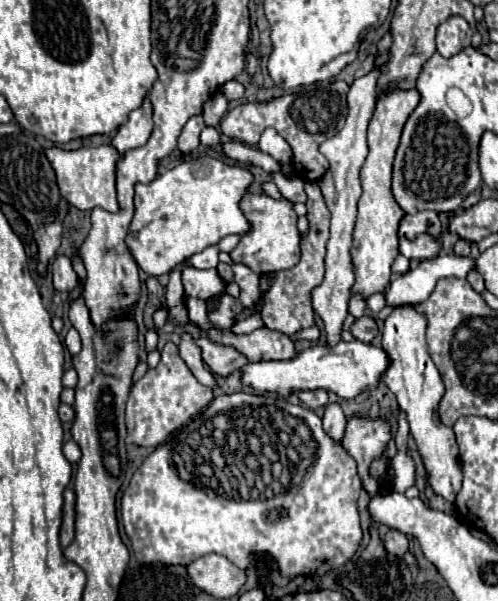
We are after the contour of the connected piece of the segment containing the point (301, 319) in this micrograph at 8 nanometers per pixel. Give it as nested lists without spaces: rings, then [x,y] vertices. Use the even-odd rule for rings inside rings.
[[[305,182],[307,192],[307,218],[309,230],[301,238],[301,262],[289,270],[269,274],[269,290],[263,294],[261,320],[267,328],[279,330],[283,334],[293,334],[301,328],[313,326],[313,308],[311,308],[311,290],[323,280],[323,256],[325,242],[329,238],[329,210],[325,210],[325,200],[318,182]]]

